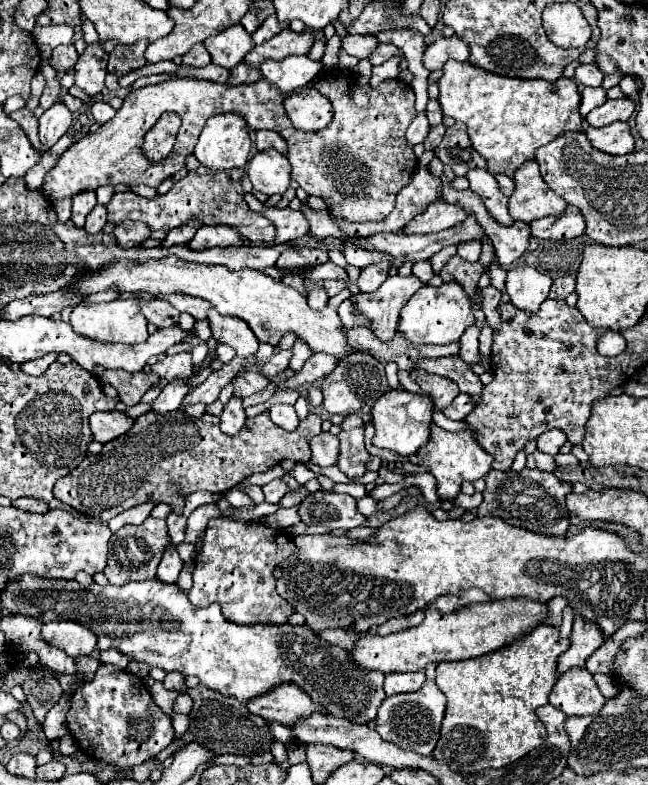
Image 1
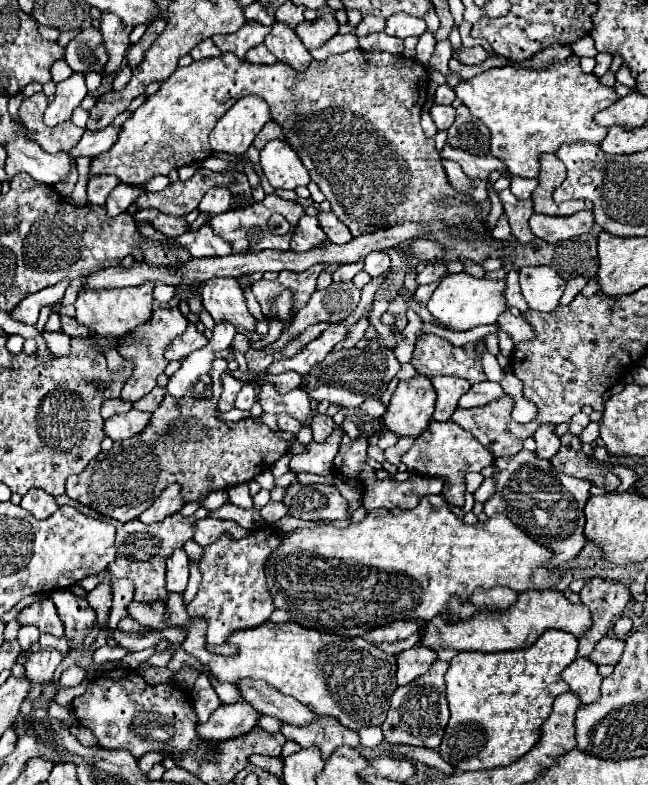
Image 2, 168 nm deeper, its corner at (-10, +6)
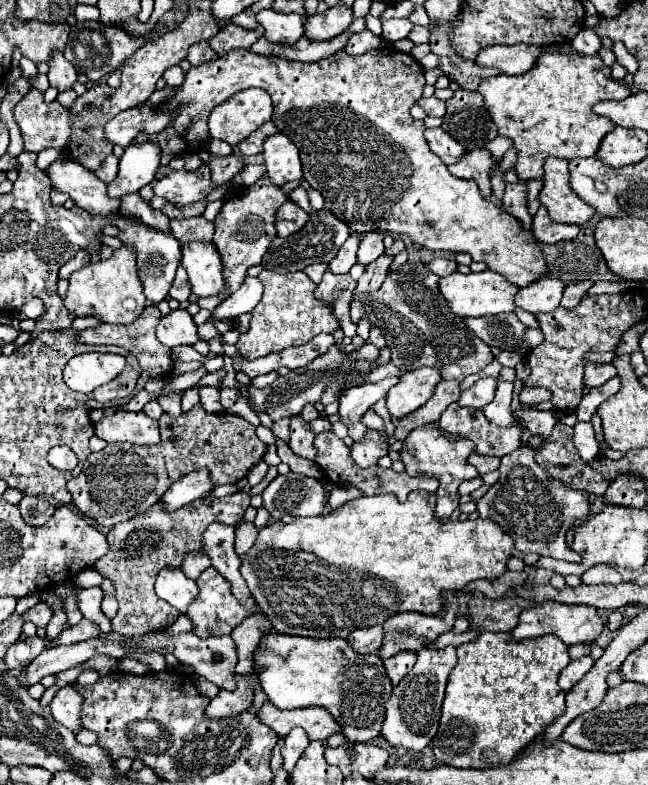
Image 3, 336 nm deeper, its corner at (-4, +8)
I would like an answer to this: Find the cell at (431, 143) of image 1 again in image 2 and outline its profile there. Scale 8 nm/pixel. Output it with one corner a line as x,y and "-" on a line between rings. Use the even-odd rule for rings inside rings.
432,105
430,115
432,115
436,127
438,127
440,131
446,131
446,129
452,125
452,121
454,121
454,107
452,107
452,105
446,105
446,107
442,107
442,105

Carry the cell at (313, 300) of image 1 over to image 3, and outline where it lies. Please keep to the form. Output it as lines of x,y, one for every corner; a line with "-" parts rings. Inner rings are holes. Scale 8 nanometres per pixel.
314,263
314,265
308,265
308,267
304,267
304,271
306,271
306,275
314,281
314,283
320,283
322,281
322,275
324,275
324,271
326,271
326,263

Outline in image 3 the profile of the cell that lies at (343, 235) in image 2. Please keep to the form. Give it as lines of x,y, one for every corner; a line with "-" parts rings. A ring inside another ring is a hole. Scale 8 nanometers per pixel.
296,187
296,189
292,189
290,193
288,193
288,199
290,201
294,201
294,203
298,203
300,207
304,207
304,211
306,213
316,213
312,207
310,207
310,201
308,201
308,193
302,189
302,187

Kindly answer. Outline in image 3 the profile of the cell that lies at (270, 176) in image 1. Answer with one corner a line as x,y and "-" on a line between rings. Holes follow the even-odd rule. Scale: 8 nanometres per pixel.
276,133
264,141
264,165
268,179
282,187
284,183
298,181
302,177
302,163
298,147
284,135

